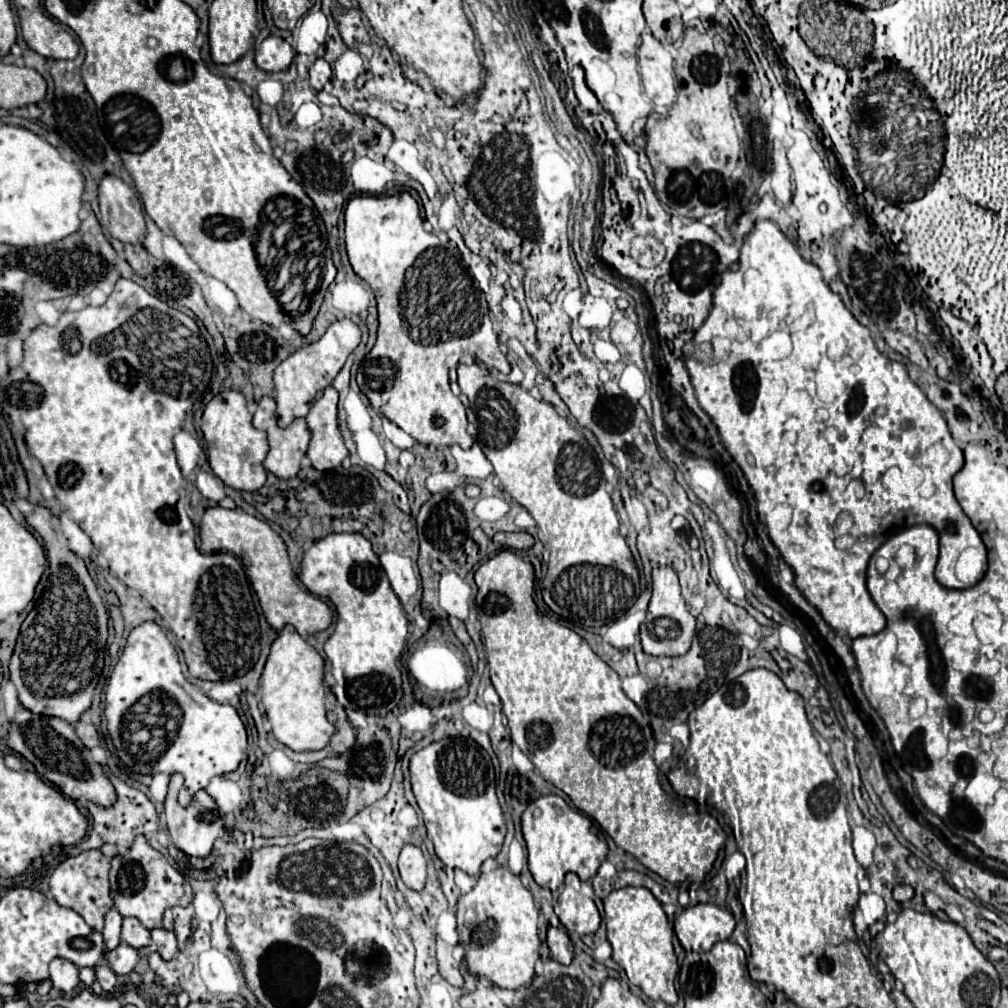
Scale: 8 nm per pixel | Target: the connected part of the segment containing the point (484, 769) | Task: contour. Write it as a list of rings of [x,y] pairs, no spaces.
[[[466,737],[442,739],[412,755],[410,777],[428,839],[434,843],[440,861],[450,869],[462,869],[478,877],[480,865],[500,853],[506,835],[504,815],[494,789],[494,767],[488,753]]]

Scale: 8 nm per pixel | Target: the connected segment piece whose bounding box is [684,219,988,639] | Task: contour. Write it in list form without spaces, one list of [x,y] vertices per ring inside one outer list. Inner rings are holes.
[[[760,219],[760,221],[756,221],[754,229],[744,237],[744,245],[740,249],[738,263],[732,269],[728,269],[722,275],[720,283],[716,285],[714,295],[712,295],[712,309],[710,309],[706,321],[702,323],[702,327],[694,333],[692,355],[686,357],[684,361],[686,361],[686,369],[690,373],[694,391],[696,391],[696,399],[700,401],[702,409],[710,415],[712,423],[716,425],[726,451],[740,465],[748,485],[754,491],[754,499],[758,503],[758,515],[760,515],[774,547],[780,551],[784,561],[794,571],[794,585],[800,589],[800,593],[806,597],[806,601],[810,601],[810,605],[814,605],[822,613],[824,621],[832,629],[846,629],[850,633],[850,637],[854,639],[854,637],[862,637],[862,635],[876,635],[886,627],[886,617],[876,607],[876,603],[872,601],[872,597],[866,589],[866,565],[868,565],[868,559],[872,557],[872,553],[882,543],[886,543],[892,535],[896,535],[896,531],[902,531],[906,527],[930,525],[938,533],[940,559],[936,565],[936,579],[944,587],[966,589],[966,587],[976,585],[982,579],[982,575],[986,573],[986,567],[988,567],[986,547],[952,493],[952,477],[964,465],[964,455],[962,455],[962,449],[956,447],[942,411],[936,409],[928,401],[928,397],[922,393],[922,389],[910,381],[904,363],[890,361],[876,349],[870,331],[854,319],[854,315],[844,307],[840,295],[828,287],[828,283],[822,277],[822,271],[798,253],[796,245],[786,239],[786,235],[780,231],[780,227],[776,223]],[[878,405],[884,405],[888,409],[888,413],[882,417],[876,417],[874,409]],[[892,467],[900,469],[900,479],[888,481],[888,485],[886,485],[882,481],[882,477]],[[844,513],[850,513],[850,517],[848,519],[842,517]]]

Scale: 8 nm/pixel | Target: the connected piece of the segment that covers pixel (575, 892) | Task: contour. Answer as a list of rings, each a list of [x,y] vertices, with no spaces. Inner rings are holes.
[[[566,873],[566,883],[554,907],[554,913],[568,931],[586,935],[594,933],[600,927],[600,913],[592,897],[594,889],[590,881],[580,881],[576,873]]]

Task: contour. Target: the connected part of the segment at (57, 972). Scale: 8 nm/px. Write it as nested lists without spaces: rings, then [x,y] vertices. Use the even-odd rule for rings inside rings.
[[[56,957],[50,963],[50,979],[52,979],[54,987],[64,991],[64,993],[72,991],[80,983],[76,965],[72,961],[66,961],[66,959],[60,959],[60,957]]]

